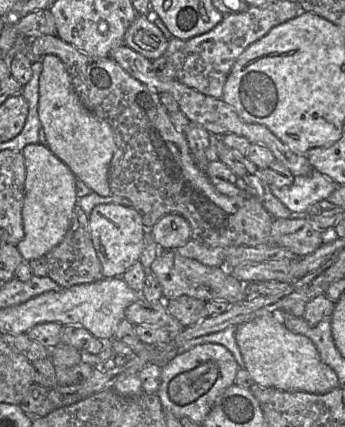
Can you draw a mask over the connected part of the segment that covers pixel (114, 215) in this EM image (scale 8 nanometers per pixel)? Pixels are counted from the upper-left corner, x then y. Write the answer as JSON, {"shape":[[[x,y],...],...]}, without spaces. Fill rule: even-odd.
{"shape":[[[118,204],[96,205],[88,216],[92,243],[101,263],[103,278],[122,277],[140,259],[147,229],[133,207]]]}

